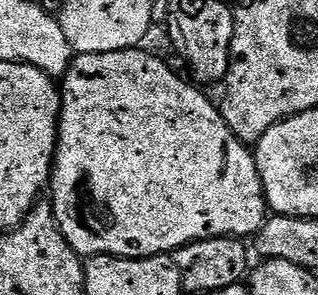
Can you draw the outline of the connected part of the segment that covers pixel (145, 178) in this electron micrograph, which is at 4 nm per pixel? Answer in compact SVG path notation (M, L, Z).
M136 47L134 49L122 49L121 51L109 51L108 53L81 53L72 60L71 66L67 68L67 72L61 78L61 92L63 95L63 106L59 112L59 143L55 151L55 164L52 170L51 183L49 186L49 200L51 206L55 209L55 218L59 224L59 230L65 235L65 239L73 247L73 251L77 251L79 256L86 259L88 257L158 257L160 255L174 254L176 249L185 247L194 241L204 241L205 239L213 239L214 237L238 237L240 239L254 238L269 216L269 206L267 196L263 193L263 184L261 183L261 175L257 171L257 163L255 162L255 154L244 142L237 139L237 135L233 135L233 131L225 123L220 106L215 105L202 93L204 91L198 84L192 83L190 80L182 81L165 62L159 57L154 57L151 53L146 53L146 48Z

